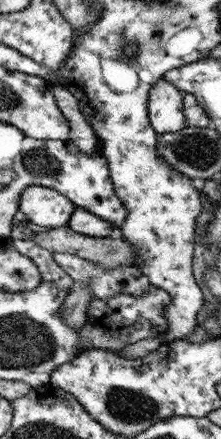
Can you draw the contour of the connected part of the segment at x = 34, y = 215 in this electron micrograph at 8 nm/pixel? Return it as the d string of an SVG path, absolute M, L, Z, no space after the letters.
M29 186L21 194L20 211L37 229L63 228L69 223L76 206L57 189Z

